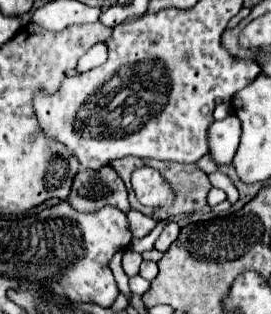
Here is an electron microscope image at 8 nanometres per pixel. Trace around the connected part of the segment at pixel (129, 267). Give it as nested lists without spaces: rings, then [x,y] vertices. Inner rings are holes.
[[[127,249],[123,255],[122,267],[125,273],[131,278],[139,273],[142,261],[142,254]]]

